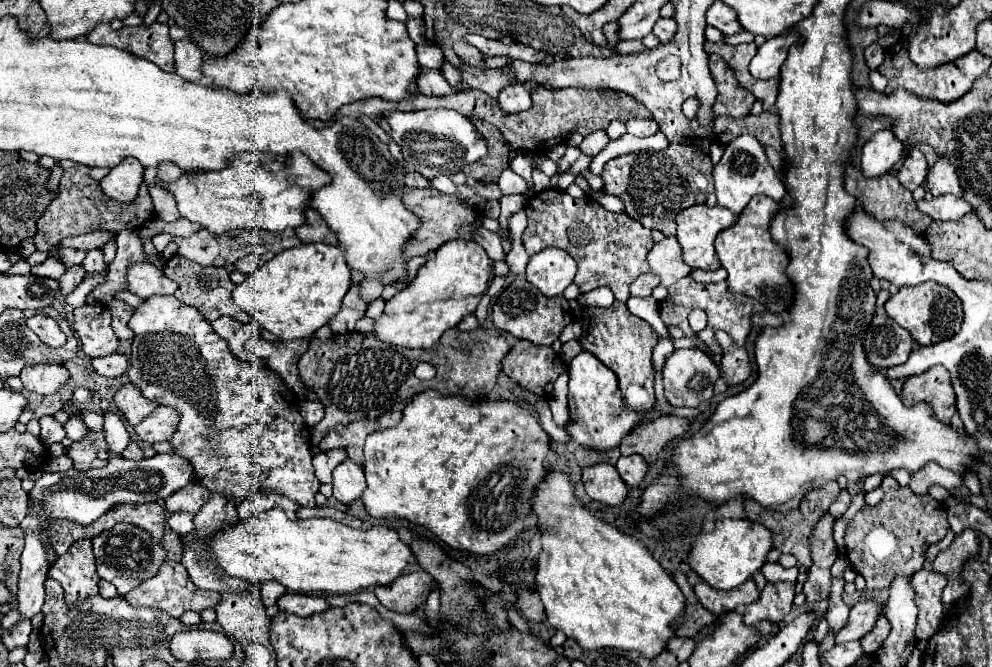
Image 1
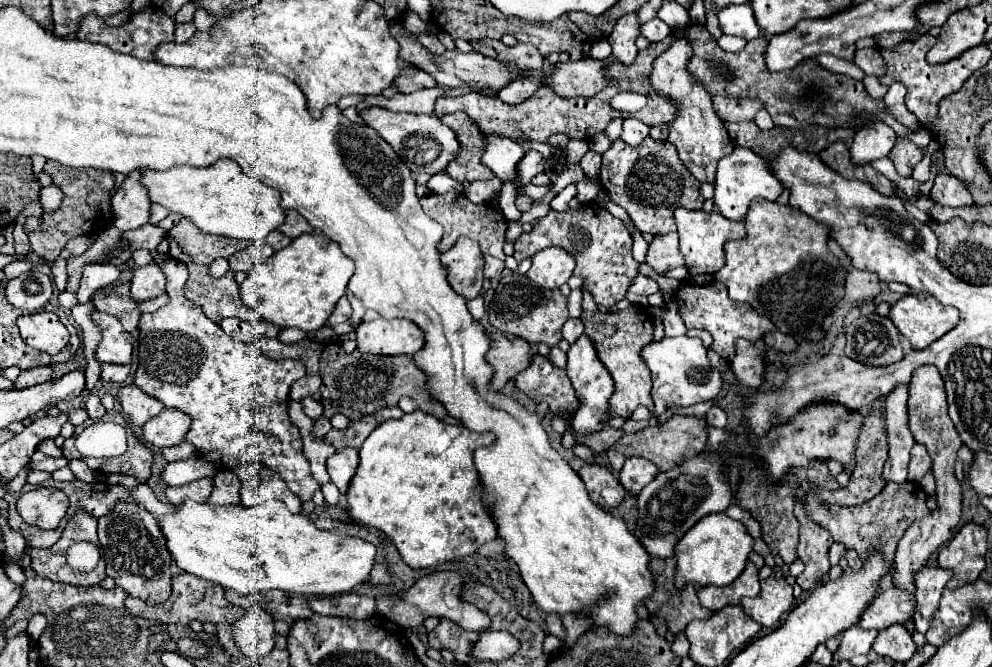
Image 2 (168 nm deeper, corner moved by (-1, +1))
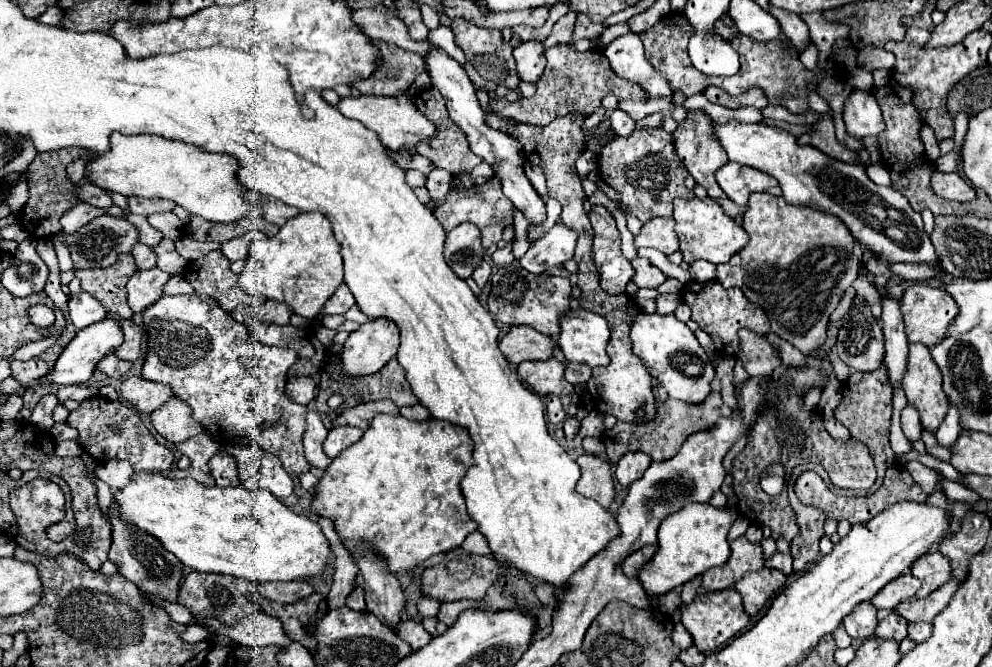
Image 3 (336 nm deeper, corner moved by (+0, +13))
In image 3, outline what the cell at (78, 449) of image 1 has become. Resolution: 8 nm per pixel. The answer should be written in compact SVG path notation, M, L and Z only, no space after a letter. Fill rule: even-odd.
M95 396L80 403L76 411L70 411L68 423L78 429L80 437L78 443L84 451L88 451L98 463L105 463L110 459L129 461L134 471L166 471L174 463L174 453L156 441L156 437L146 429L140 415L126 405L124 401L108 401ZM93 398L93 399L92 399ZM118 427L120 433L112 429Z

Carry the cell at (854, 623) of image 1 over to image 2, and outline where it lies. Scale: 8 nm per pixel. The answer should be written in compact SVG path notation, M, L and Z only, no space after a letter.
M887 589L879 593L873 603L863 611L859 619L861 629L887 629L893 623L903 623L905 619L913 617L915 611L915 597L911 593L899 589Z

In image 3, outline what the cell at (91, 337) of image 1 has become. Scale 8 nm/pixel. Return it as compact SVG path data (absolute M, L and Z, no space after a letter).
M122 319L122 329L124 329L126 339L124 339L122 347L118 347L118 351L114 351L114 353L124 361L134 363L140 357L140 341L142 341L140 329L130 319Z

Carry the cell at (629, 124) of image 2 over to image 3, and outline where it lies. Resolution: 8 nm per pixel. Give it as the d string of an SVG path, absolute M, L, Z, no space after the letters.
M616 109L612 115L610 115L610 125L614 129L614 133L618 137L626 137L634 131L634 119L630 119L630 115L626 115L624 111Z

